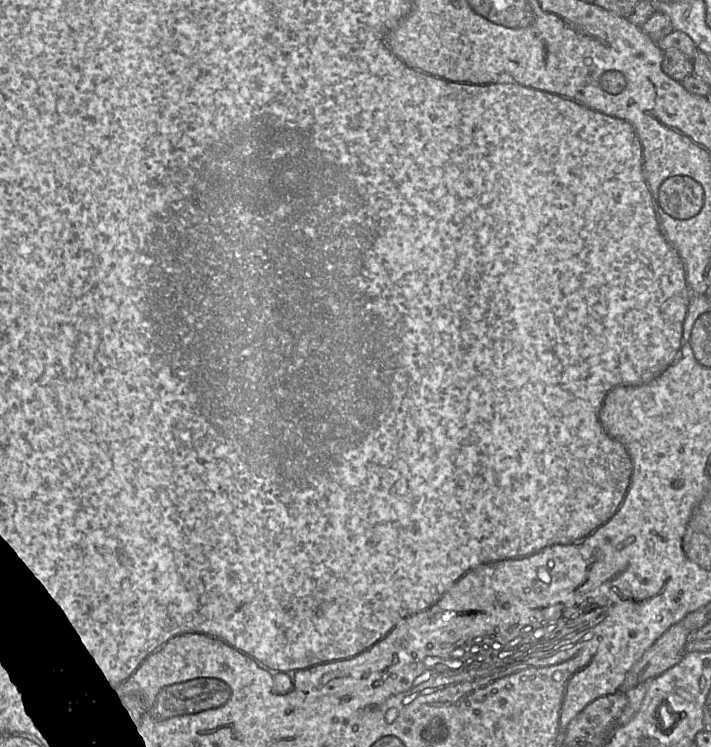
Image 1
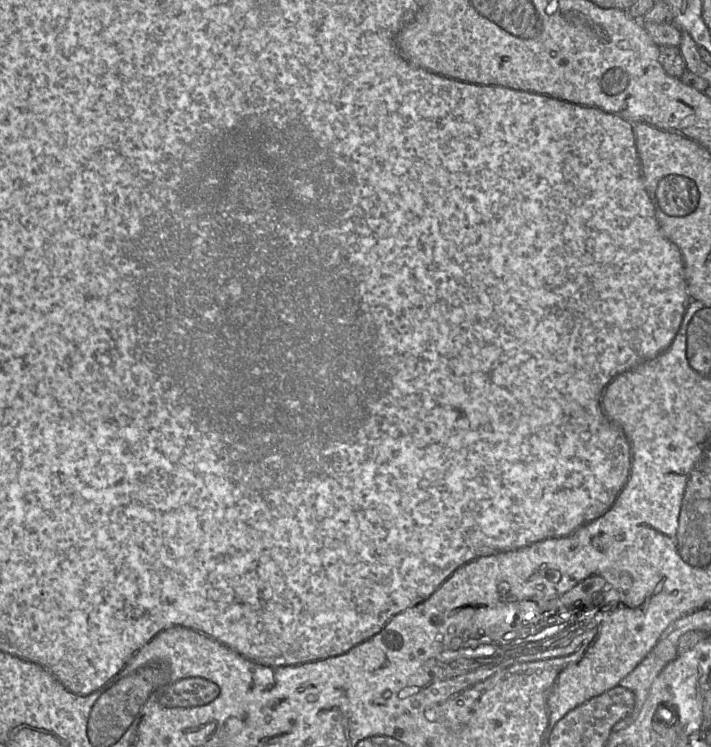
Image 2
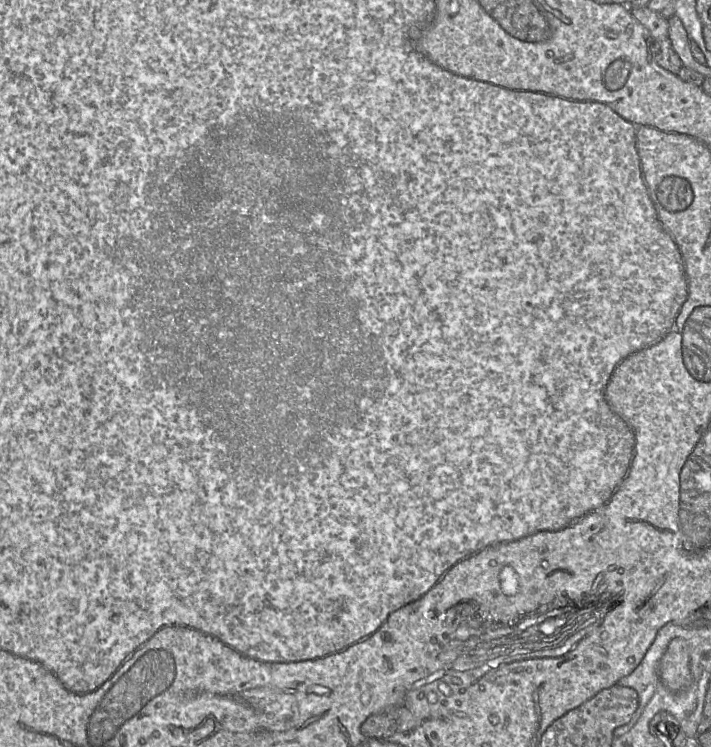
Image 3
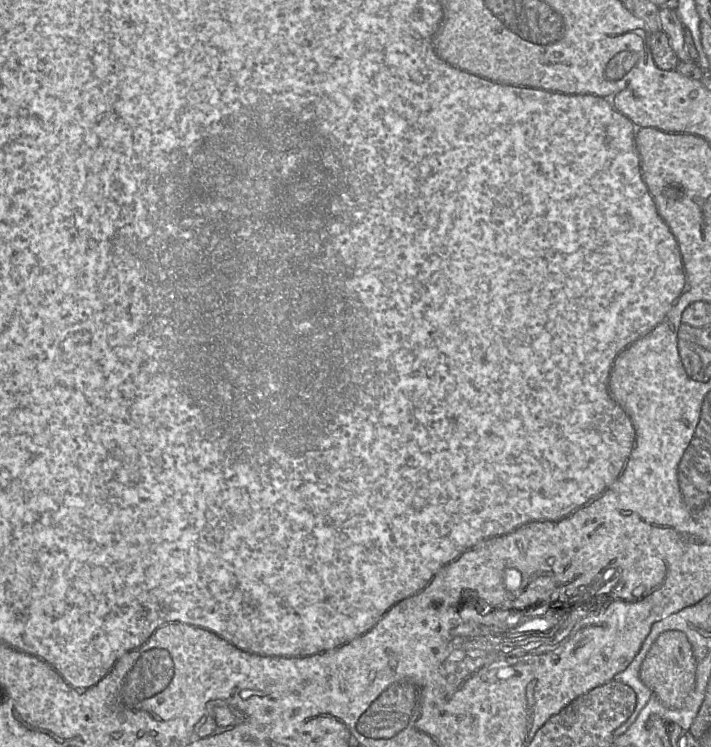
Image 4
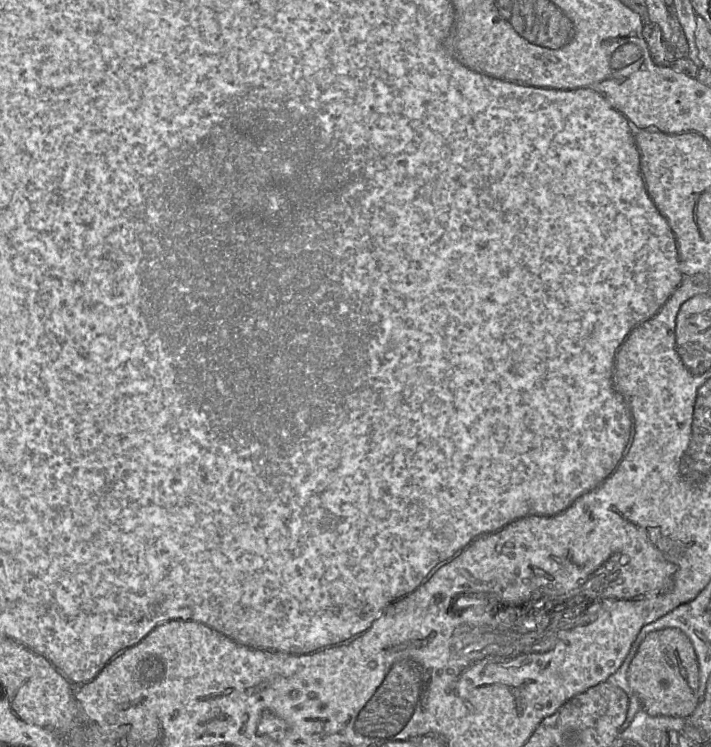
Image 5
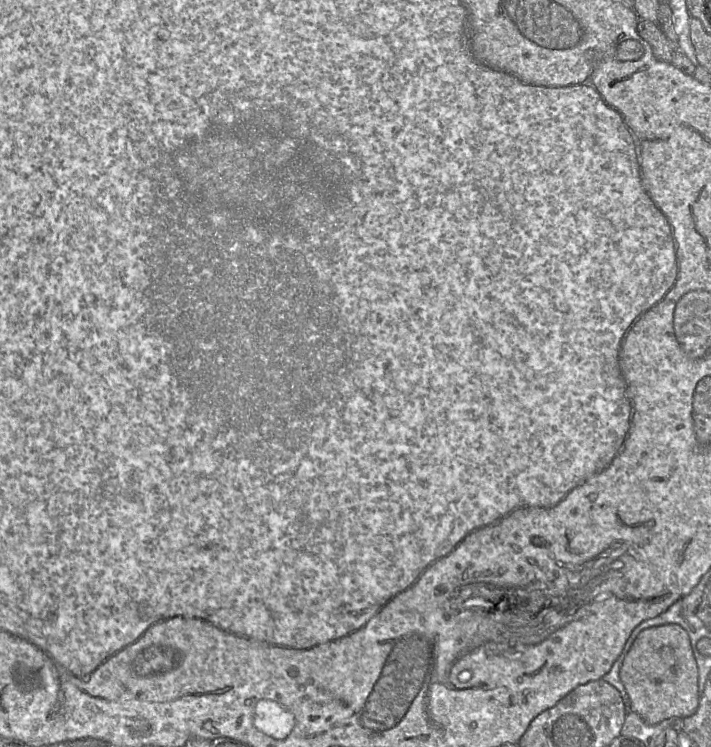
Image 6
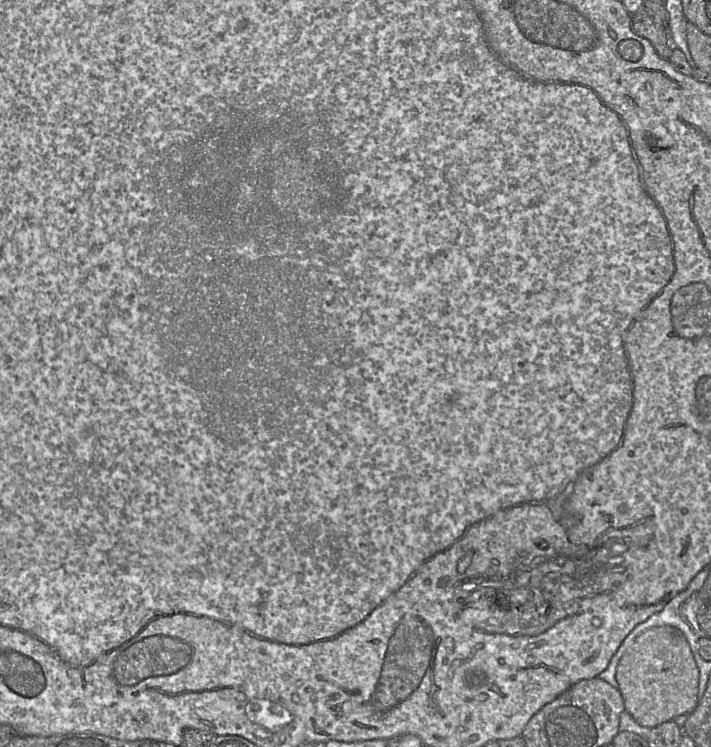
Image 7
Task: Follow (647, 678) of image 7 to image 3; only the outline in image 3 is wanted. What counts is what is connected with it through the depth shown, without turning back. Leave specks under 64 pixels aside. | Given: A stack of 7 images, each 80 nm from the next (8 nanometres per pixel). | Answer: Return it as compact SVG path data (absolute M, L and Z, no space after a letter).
M674 638L658 665L659 681L671 692L686 690L692 683L688 643Z

